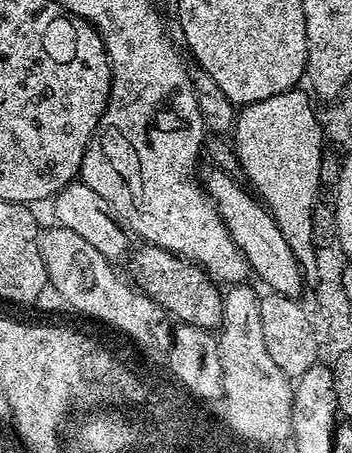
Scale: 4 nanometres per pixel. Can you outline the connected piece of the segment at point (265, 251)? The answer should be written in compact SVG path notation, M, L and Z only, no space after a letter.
M211 168L209 172L204 177L206 194L210 196L216 211L228 227L228 235L232 235L232 239L248 259L251 274L255 278L258 276L267 285L267 290L297 298L302 289L302 277L298 274L300 262L288 239L284 239L282 228L276 223L273 213L242 181L233 181L223 169Z

